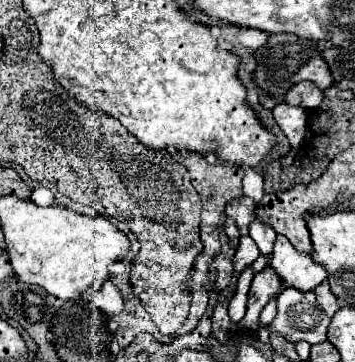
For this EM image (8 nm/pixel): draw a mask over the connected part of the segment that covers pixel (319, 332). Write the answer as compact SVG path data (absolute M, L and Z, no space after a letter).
M293 287L277 297L277 317L263 331L267 337L277 333L291 343L303 339L315 345L327 339L329 321L323 309L319 309L313 291L303 293Z

